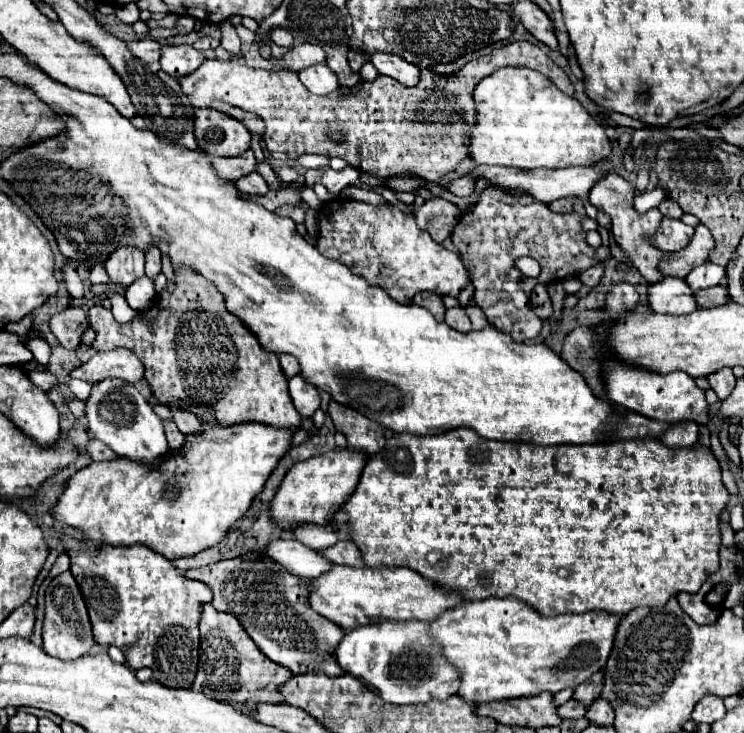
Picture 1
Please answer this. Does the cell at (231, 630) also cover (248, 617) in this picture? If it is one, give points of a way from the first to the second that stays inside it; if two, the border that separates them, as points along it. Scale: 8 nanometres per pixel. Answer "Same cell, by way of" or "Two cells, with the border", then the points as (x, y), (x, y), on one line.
Two cells, with the border (211, 603), (218, 612), (233, 614), (242, 625), (242, 628), (247, 630), (250, 638), (262, 651), (262, 654), (278, 664)

